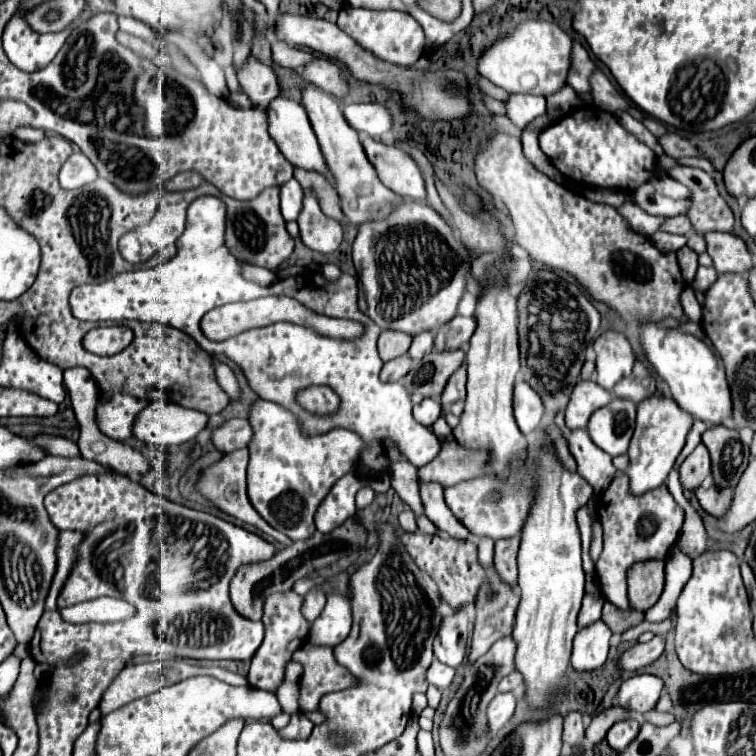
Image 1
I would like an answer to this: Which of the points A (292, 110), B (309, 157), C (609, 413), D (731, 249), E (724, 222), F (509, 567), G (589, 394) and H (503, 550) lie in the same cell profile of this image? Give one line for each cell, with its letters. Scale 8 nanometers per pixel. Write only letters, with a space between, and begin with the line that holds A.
A B
C
D
E
F H
G

